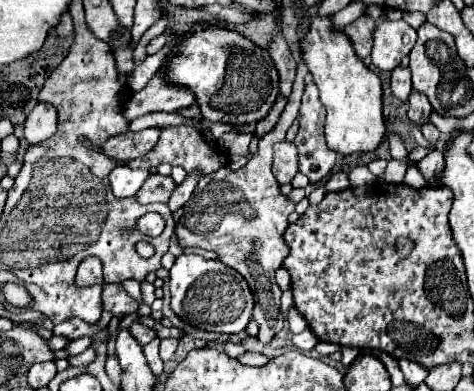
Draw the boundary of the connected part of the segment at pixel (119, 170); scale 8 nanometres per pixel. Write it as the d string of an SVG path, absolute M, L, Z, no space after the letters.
M116 166L110 172L110 186L112 186L114 196L118 196L118 198L134 196L140 190L140 186L144 184L148 174L150 174L148 170L132 170L128 166Z

